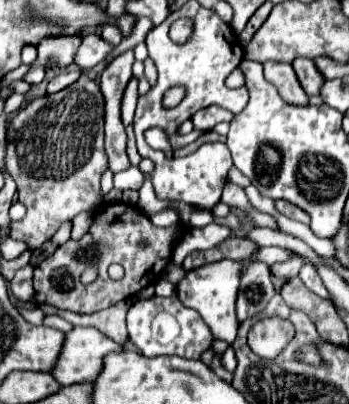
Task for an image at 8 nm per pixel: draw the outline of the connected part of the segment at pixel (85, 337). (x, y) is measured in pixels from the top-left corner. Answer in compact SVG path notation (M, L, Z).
M74 327L66 333L62 351L50 373L60 385L92 383L100 375L104 353L110 351L122 351L122 347L96 329Z

